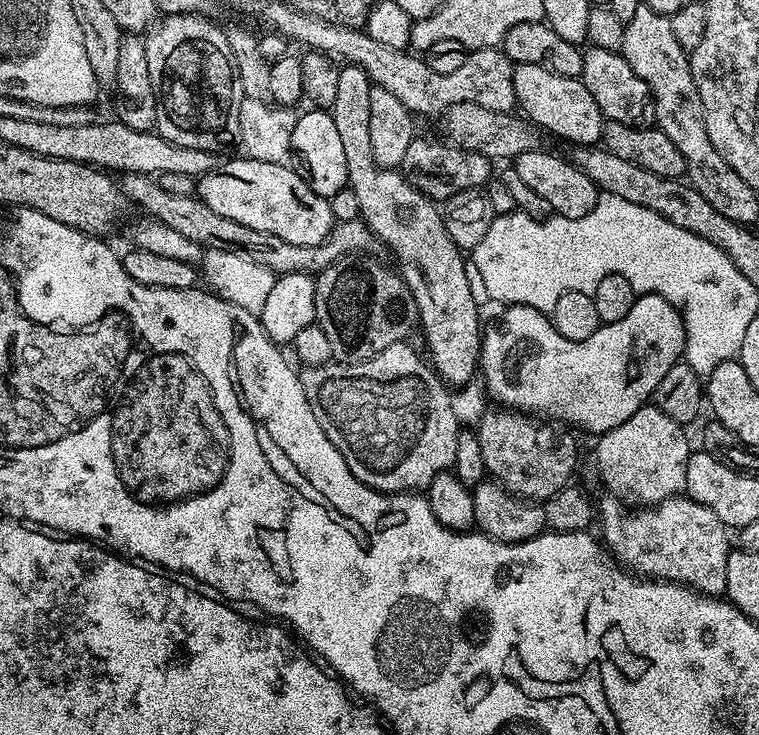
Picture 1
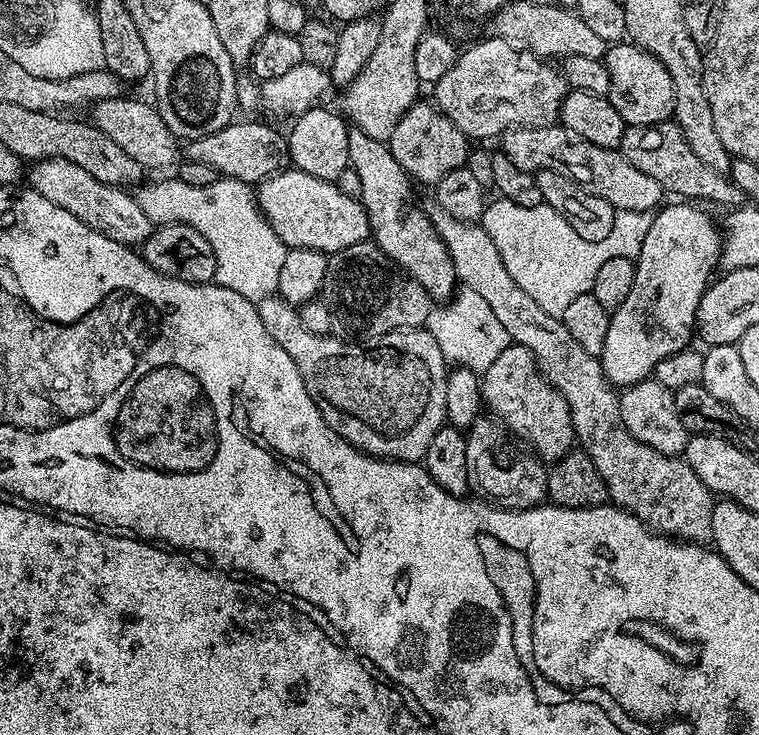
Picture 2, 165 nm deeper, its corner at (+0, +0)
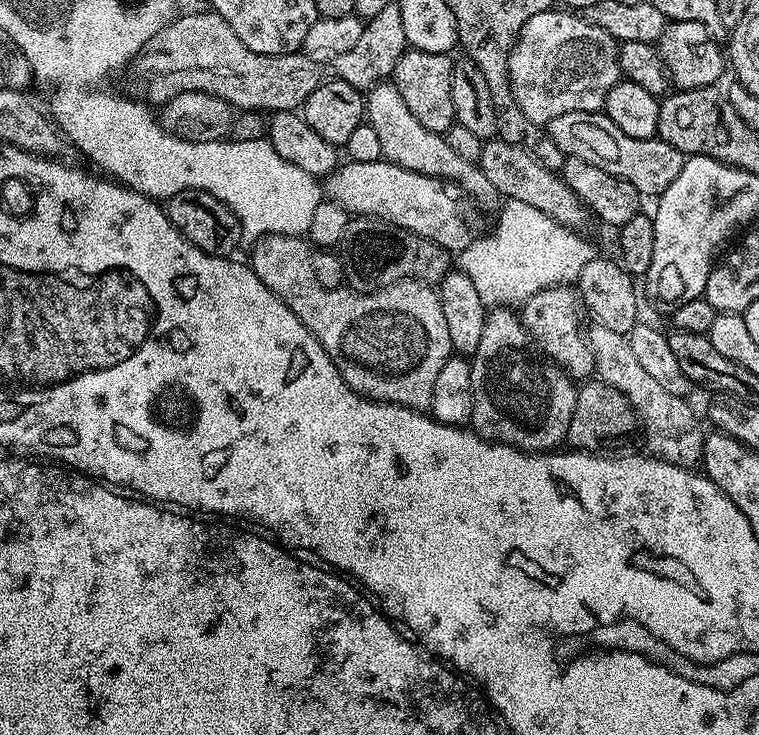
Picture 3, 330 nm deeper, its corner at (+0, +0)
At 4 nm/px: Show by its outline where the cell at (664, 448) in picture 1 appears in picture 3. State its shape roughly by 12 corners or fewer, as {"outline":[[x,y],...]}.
{"outline":[[593,323],[595,375],[636,411],[657,457],[704,459],[705,429],[685,397],[641,367],[627,336]]}

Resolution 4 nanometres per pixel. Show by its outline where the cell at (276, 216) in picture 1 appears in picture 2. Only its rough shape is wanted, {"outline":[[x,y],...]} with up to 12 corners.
{"outline":[[295,166],[258,185],[289,249],[331,254],[370,236],[367,210]]}

